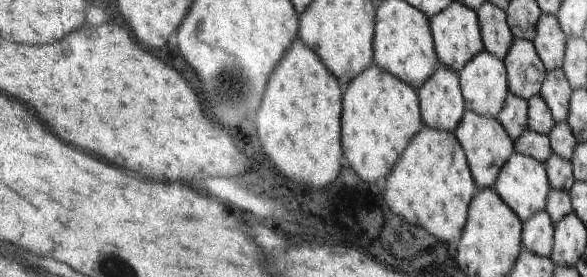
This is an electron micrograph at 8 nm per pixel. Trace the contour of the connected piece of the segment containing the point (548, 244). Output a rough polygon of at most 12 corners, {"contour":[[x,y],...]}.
{"contour":[[542,210],[523,223],[523,248],[549,258],[554,223]]}

